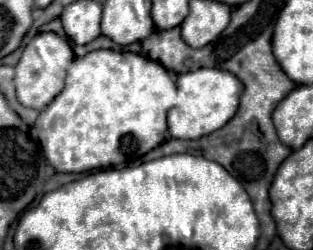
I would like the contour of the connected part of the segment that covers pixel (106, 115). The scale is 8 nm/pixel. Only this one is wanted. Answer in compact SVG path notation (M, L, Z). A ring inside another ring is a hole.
M98 49L98 51L92 51L84 57L76 57L70 67L68 67L68 77L66 77L66 87L54 97L54 101L44 109L40 111L38 119L36 119L36 125L34 125L34 137L38 139L38 143L42 145L42 151L44 151L44 157L46 161L60 173L84 173L84 171L92 171L92 169L102 169L102 167L110 167L110 165L120 165L120 163L134 163L138 161L142 155L146 155L148 151L152 151L154 147L158 147L160 143L164 143L168 139L174 139L170 137L170 131L168 131L168 111L176 105L176 97L178 97L178 75L168 69L164 69L158 61L152 61L144 55L138 55L138 53L130 53L130 51L108 51L108 49Z

